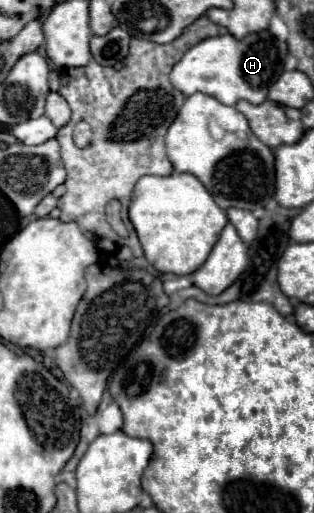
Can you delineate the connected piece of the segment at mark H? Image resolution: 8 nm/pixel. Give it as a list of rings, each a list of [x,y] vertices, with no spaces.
[[[268,30],[248,34],[242,40],[236,40],[232,34],[214,36],[190,48],[182,56],[182,60],[174,64],[170,72],[170,82],[184,96],[202,92],[218,98],[222,104],[228,104],[228,106],[234,106],[238,100],[262,104],[268,96],[270,86],[284,72],[286,56],[288,56],[286,42],[280,42]]]

